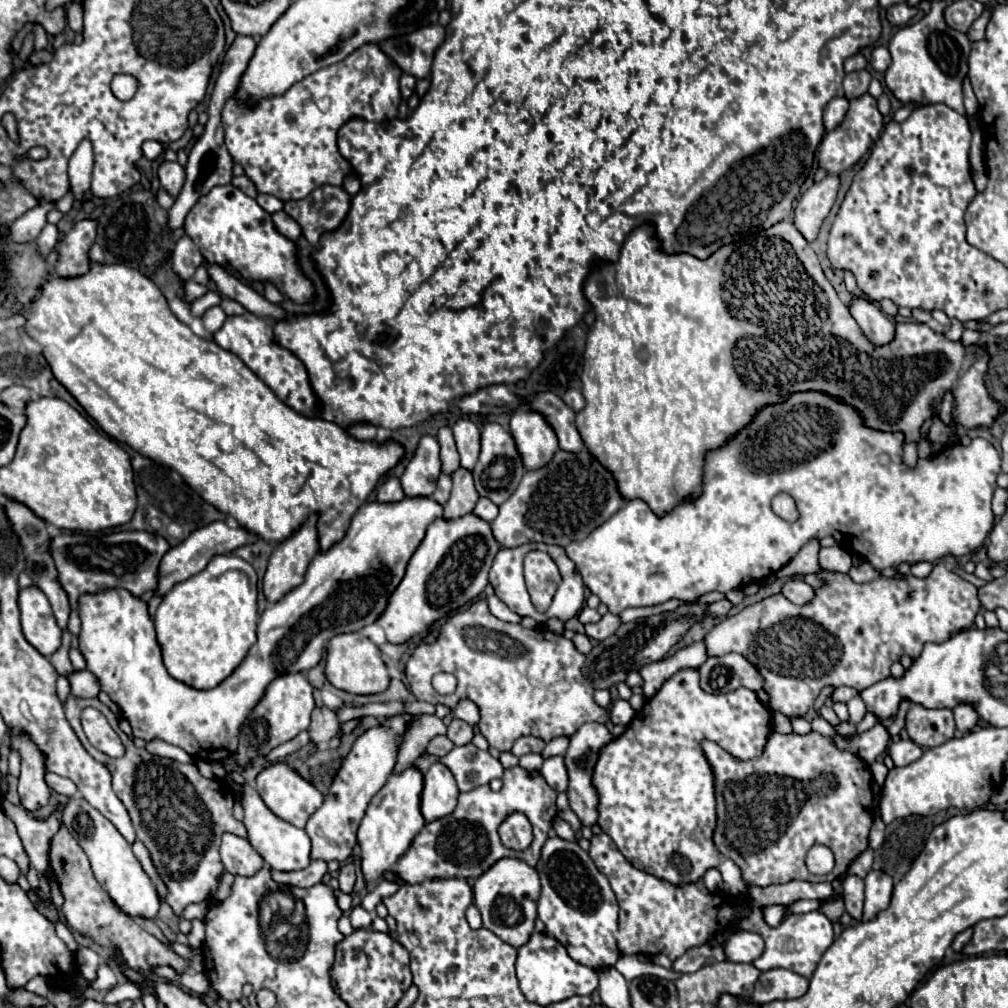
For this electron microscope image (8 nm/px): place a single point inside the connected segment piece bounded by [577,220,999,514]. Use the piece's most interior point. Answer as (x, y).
(660, 389)

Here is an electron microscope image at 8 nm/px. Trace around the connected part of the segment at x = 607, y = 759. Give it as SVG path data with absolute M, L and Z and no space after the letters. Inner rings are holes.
M693 668L679 670L659 692L635 714L627 730L599 750L593 768L593 788L597 790L597 824L617 844L619 852L639 870L645 870L673 886L693 884L703 878L709 868L719 866L721 854L713 846L715 828L715 790L713 772L705 760L699 742L709 738L739 760L757 758L771 732L771 710L763 706L749 688L729 694L707 694L699 686L699 672Z

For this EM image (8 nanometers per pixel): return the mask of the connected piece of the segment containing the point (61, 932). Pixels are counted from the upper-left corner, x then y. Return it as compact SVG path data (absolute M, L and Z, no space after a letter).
M59 920L55 928L57 928L57 936L59 936L59 938L61 938L65 944L67 944L67 948L69 948L71 952L75 952L75 950L77 950L77 942L75 942L73 934L69 932L69 928L65 926L65 922L63 922L63 920Z

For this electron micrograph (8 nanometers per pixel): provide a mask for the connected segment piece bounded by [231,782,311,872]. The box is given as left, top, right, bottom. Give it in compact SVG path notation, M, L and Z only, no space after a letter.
M231 782L231 788L235 790L235 794L241 796L241 806L245 810L245 818L243 824L247 828L247 840L251 842L251 846L261 854L261 858L273 868L273 870L281 870L281 872L295 872L295 870L303 870L309 866L311 858L309 858L309 850L311 850L311 842L305 830L277 818L261 800L261 796L257 794L257 790L251 784L235 784Z

